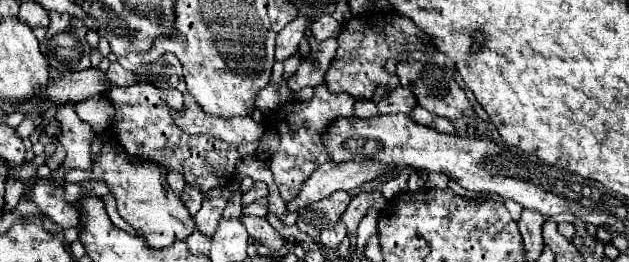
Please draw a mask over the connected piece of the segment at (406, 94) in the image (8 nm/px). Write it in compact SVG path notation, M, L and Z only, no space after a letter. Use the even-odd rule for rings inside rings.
M396 88L392 94L384 96L380 102L378 102L378 110L380 114L410 114L412 108L416 106L416 96L408 90L408 88Z

